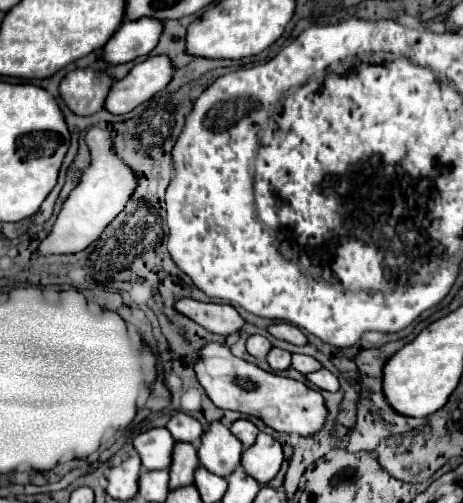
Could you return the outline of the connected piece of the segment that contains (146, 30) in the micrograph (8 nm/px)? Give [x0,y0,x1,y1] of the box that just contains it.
[105,17,163,65]

